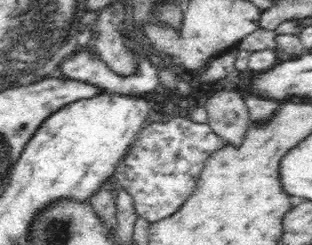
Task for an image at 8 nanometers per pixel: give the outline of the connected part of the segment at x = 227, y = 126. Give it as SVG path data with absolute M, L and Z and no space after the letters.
M235 87L232 90L214 90L210 98L206 98L207 124L224 139L226 145L240 147L252 126L244 97L243 92Z

